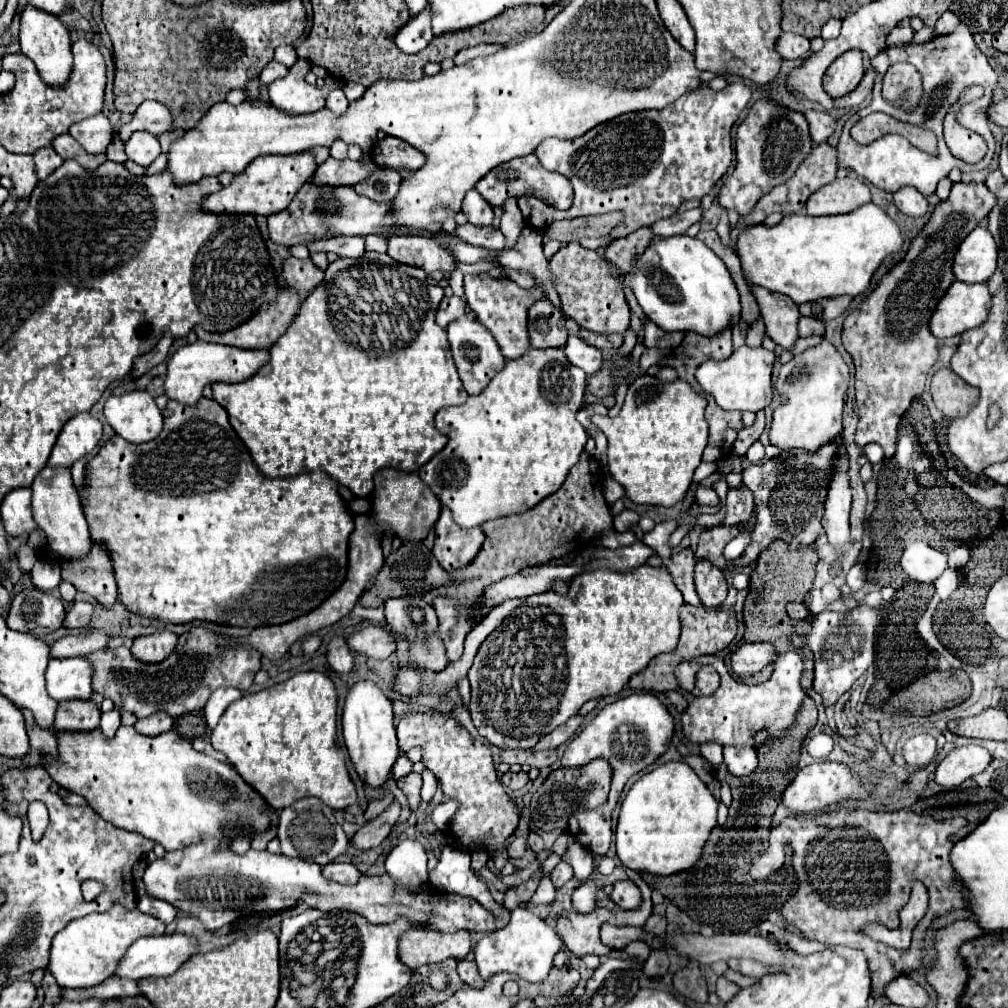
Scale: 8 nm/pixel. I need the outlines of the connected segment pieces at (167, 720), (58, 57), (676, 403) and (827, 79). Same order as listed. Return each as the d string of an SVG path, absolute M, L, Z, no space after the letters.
M152 714L148 718L138 720L134 726L144 736L158 736L162 732L172 730L172 724L174 724L174 720L168 714Z
M26 6L20 16L20 46L22 52L36 64L36 70L44 84L58 86L68 82L68 74L72 72L72 48L70 48L70 30L62 20L54 14L36 10L32 6Z
M640 376L628 388L626 400L618 416L592 416L592 424L596 424L608 438L608 468L616 482L620 482L626 490L626 496L634 504L652 504L652 506L676 506L684 496L692 482L694 470L700 464L702 452L708 442L708 424L704 418L706 400L692 390L692 386L684 380L660 382L654 376Z
M848 50L842 56L838 56L830 68L824 74L824 90L832 98L840 98L850 94L864 76L864 64L862 64L862 52L860 50Z

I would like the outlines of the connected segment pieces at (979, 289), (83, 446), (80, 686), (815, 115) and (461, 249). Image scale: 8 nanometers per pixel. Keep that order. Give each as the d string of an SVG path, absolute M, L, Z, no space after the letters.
M956 280L936 304L930 318L932 334L936 338L952 338L980 326L988 316L990 300L986 284L964 284Z
M90 412L76 414L64 424L62 432L58 434L48 464L70 468L76 460L88 456L98 446L100 438L102 438L102 422L94 418Z
M50 658L46 690L60 700L88 700L92 696L92 666L84 658Z
M810 110L810 112L806 112L806 120L808 120L808 124L810 124L810 134L812 134L812 140L814 140L816 144L826 142L826 140L834 134L836 120L834 120L832 116L828 116L826 112Z
M452 236L454 244L452 244L452 254L456 256L458 262L464 262L464 264L474 264L478 260L482 260L482 256L488 256L490 250L484 250L480 246L472 246L472 244L466 244L462 242L460 238Z

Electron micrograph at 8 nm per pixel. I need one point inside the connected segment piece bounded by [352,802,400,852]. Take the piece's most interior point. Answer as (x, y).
(372, 833)

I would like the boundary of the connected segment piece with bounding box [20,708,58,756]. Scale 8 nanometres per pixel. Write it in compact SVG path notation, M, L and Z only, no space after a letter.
M20 708L26 720L26 730L28 730L28 738L30 738L30 748L36 752L48 752L50 756L56 756L56 736L50 730L44 730L40 726L36 726L36 720L32 718L30 710Z

